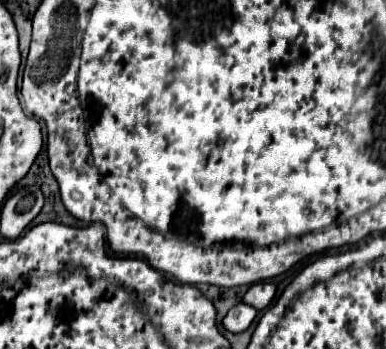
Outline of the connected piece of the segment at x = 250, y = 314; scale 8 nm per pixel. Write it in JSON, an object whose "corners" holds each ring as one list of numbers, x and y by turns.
{"corners":[[238,303,236,307,232,307,228,311,228,315,224,317,222,325,230,333,242,333,242,331,246,331,250,327,250,323,254,321,254,317,256,317,256,309,254,307,248,307,244,303]]}

